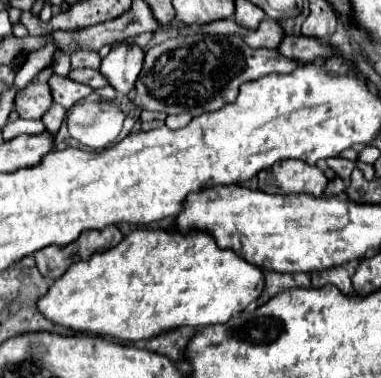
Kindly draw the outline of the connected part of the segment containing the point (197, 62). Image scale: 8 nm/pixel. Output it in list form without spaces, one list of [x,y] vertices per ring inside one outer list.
[[[194,33],[194,35],[178,35],[172,37],[160,45],[154,45],[146,51],[142,71],[138,75],[138,81],[134,89],[128,93],[128,99],[132,103],[138,101],[140,109],[148,111],[162,111],[166,115],[172,113],[190,113],[190,115],[202,115],[206,111],[216,111],[224,107],[226,103],[234,103],[238,95],[238,87],[246,81],[254,81],[258,77],[264,77],[268,73],[292,73],[300,61],[288,59],[280,55],[278,49],[266,49],[266,47],[248,47],[238,35],[204,35],[204,33]]]

